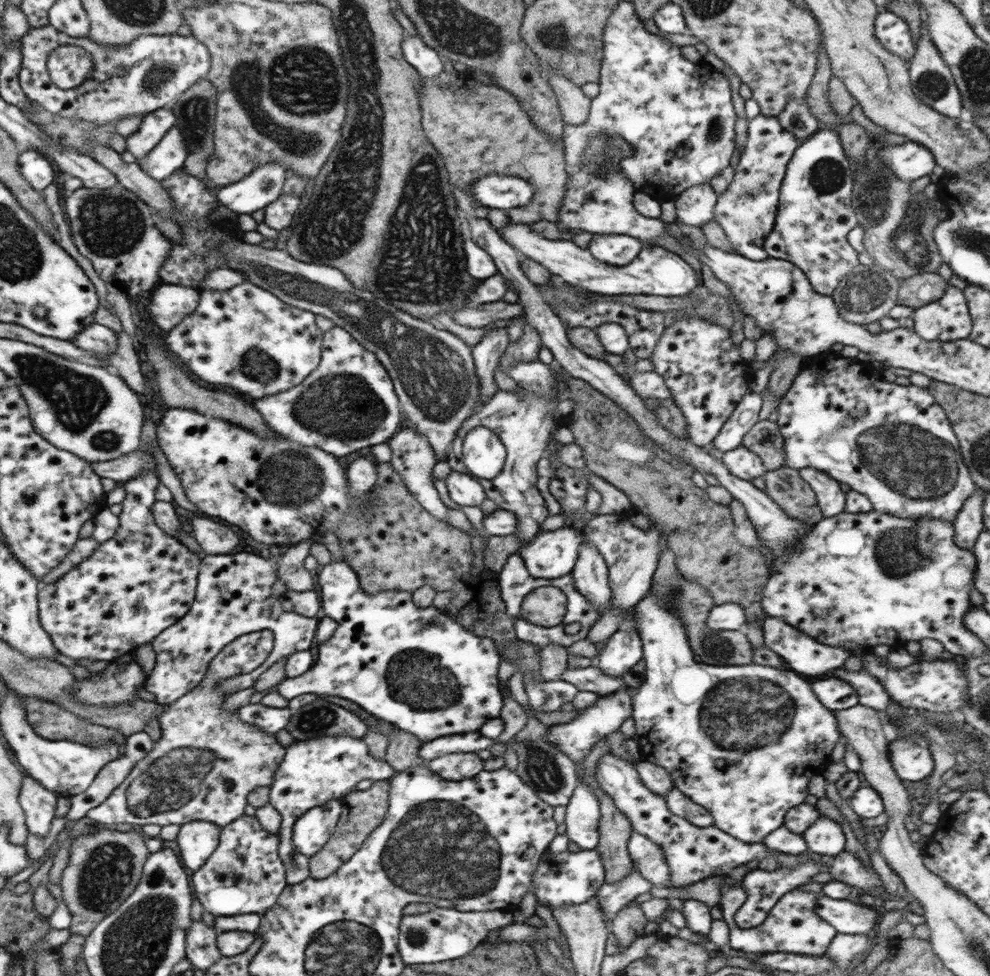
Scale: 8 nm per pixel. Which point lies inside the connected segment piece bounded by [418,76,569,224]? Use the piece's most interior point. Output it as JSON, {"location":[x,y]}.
{"location":[499,136]}

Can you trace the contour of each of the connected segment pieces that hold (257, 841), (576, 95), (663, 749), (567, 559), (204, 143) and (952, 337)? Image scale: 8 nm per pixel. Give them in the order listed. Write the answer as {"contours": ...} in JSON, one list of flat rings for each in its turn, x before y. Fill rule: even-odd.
{"contours":[[[244,814,223,826,216,850,204,866,192,873,196,896,203,910,216,917,250,913,263,915,272,908,287,885,278,845,279,834,270,834,254,815]],[[552,72,547,79,555,92,563,121,573,125,584,124,589,117,591,99,569,78]],[[650,591,648,595,646,595,642,600,640,600,637,605,634,607,636,611,635,619,637,620,637,630,639,631,639,635,642,641,642,649,643,649,643,660,646,663,646,674,644,676,644,683,635,689,634,698,632,698,632,706,634,710,632,710,631,718,634,720,636,734,634,739,638,742,638,746,640,746,640,756,642,761,653,762,662,768,665,768,668,771,668,774,671,776,672,783,675,788,678,788,684,796,690,798,696,804,702,805,708,812,712,815,713,825,724,832,730,834,734,838,745,842,746,844,752,843,762,843,763,838,770,834,770,832,775,831,777,828,780,828,785,821,785,816,787,812,794,808,796,805,800,805,804,803,805,798,808,796,808,783,814,776,818,776,824,773,828,766,831,764,831,756,834,747,839,742,839,731,838,731,838,719,836,719,835,712,826,708,822,703,820,703,814,696,814,692,812,692,812,688,810,688,810,682,806,682,806,680,802,680,802,676,794,674,792,670,780,670,780,668,772,668,772,666,761,666,758,664,748,664,748,666,713,666,710,664,696,663,694,661,694,653,690,649,690,645,687,639,687,632,685,631,685,624,683,620,679,617,679,612,675,611,675,608,671,608,671,605,667,604,667,600,663,600,663,596,655,596,653,592]],[[568,524,540,532,530,544,520,547,520,556,530,576,556,579,571,574,583,545,580,528]],[[197,80,191,87,179,95,171,103,170,109,176,116,175,126,177,126,186,140,187,156,183,162,183,169,190,176,200,178,210,190,218,190,217,185,208,179,207,167,211,158,215,156,216,143,215,136,215,112,218,102,218,88,210,80]],[[947,286,940,300,916,309,913,329,927,341,955,341,969,336,973,322,963,290]]]}

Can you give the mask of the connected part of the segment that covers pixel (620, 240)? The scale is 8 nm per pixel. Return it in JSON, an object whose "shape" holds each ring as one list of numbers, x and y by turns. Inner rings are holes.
{"shape":[[622,234,593,235,588,252,592,257,612,266,623,267,632,262,644,248,640,240]]}

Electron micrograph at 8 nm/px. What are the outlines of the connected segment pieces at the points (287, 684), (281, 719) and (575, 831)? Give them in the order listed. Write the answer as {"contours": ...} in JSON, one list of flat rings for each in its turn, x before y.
{"contours":[[[332,560,331,563,324,565,322,571,318,575,317,591,320,593,322,608,324,608,325,616,332,618,337,622,337,629,334,631,332,638,324,644,320,644,318,652,318,660,312,666,312,669,304,674,296,676,295,679,284,678,278,684,278,694,284,699,290,701,298,696,312,694,328,695,343,698,362,707,365,712,375,717,378,720,385,721,400,731,408,732,417,736,422,743,434,740,441,736,460,735,470,732,479,732,482,724,486,724,488,720,500,717,504,697,500,693,498,680,498,669,500,665,500,650,495,645,495,642,490,638,476,636,474,633,466,630,459,621,444,613,444,609,438,609,434,606,428,608,418,608,413,603,413,593,405,590,384,590,377,594,368,594,361,589,357,574,353,568,345,562,337,562]],[[245,703,238,710,238,716,244,724,256,726,264,734,276,735,283,730,293,714,293,710,286,708,270,708,260,703]],[[579,780,579,785,566,805,565,835,582,850,592,850,597,848,599,843,600,803,594,796,594,791,582,785,584,783]]]}

